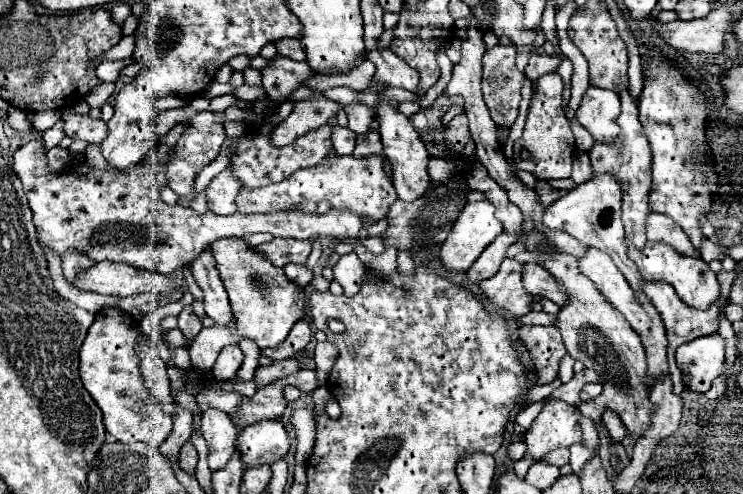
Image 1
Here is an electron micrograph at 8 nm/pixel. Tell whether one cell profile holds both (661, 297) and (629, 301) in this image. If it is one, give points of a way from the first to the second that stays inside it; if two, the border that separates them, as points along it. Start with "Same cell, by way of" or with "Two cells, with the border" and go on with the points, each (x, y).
Two cells, with the border (643, 292), (652, 301), (654, 308), (656, 308), (656, 310), (659, 312), (659, 315), (662, 317), (667, 332), (667, 359), (669, 363), (669, 373)

